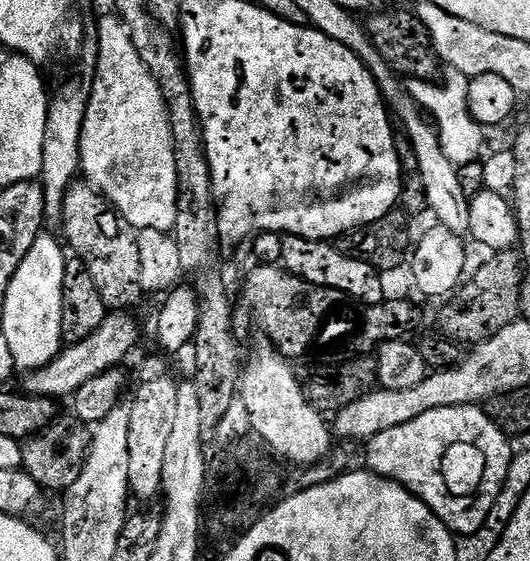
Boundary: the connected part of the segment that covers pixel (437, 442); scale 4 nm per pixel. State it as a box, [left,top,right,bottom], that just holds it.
[366,405,512,535]

